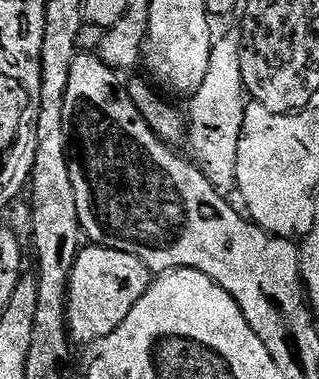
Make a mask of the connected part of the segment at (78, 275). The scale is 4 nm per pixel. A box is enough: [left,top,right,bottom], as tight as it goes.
[66,244,155,344]

